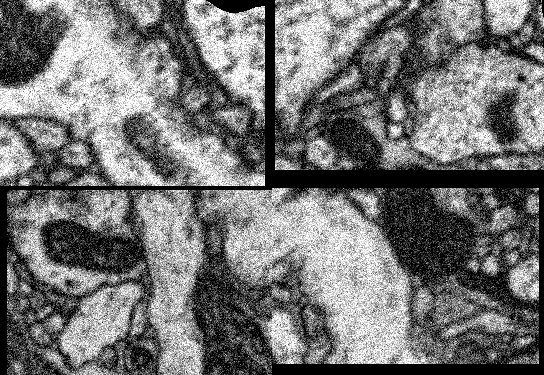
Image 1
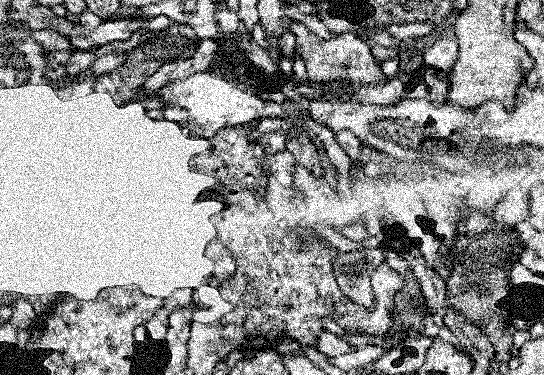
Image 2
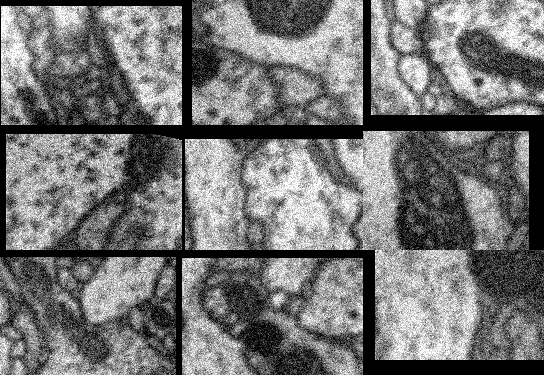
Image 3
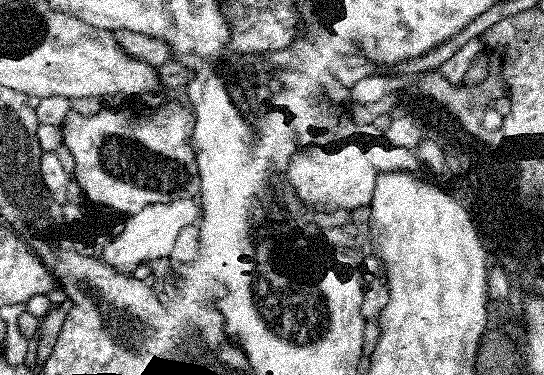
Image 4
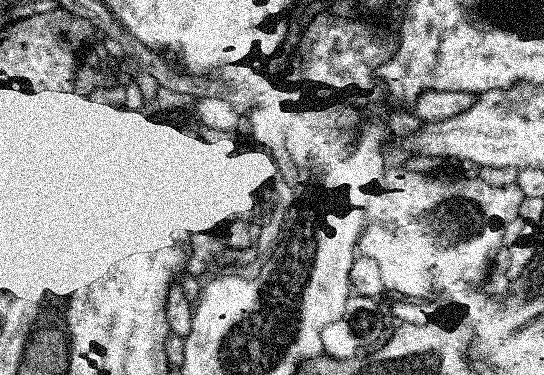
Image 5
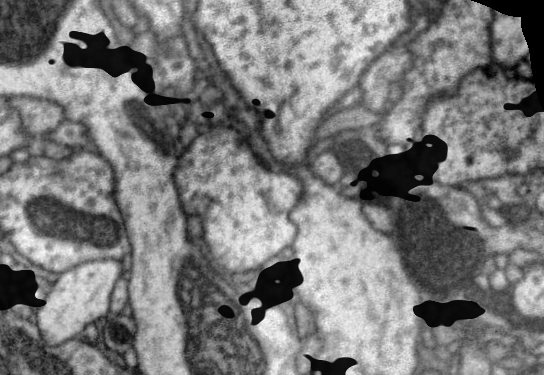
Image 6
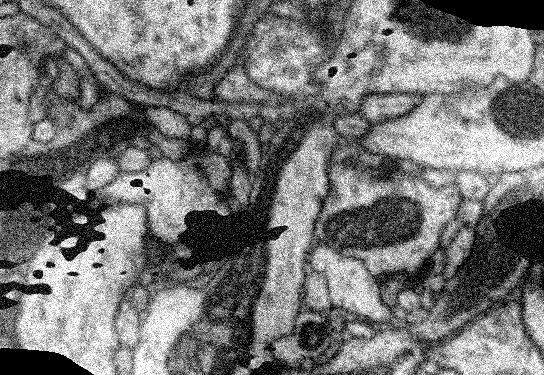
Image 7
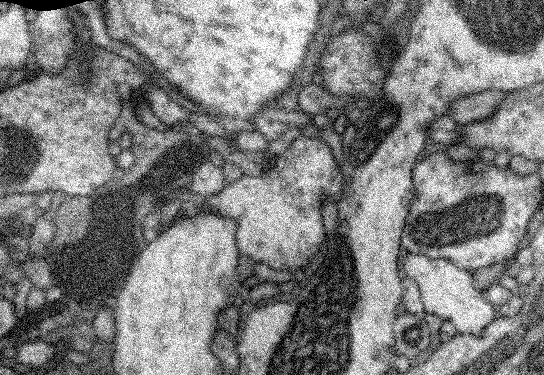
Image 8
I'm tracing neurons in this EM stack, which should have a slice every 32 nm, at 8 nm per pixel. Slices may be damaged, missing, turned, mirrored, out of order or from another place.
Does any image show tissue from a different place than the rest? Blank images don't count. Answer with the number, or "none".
2

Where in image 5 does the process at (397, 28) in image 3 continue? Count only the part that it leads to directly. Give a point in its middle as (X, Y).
(532, 209)

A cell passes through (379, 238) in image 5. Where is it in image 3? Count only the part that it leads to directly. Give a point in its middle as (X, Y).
(127, 279)

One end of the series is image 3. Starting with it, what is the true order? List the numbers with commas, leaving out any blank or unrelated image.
3, 6, 1, 8, 4, 7, 5

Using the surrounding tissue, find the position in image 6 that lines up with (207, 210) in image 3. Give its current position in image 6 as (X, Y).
(142, 214)

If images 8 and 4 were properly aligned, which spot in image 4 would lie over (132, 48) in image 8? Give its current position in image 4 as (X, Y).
(494, 8)

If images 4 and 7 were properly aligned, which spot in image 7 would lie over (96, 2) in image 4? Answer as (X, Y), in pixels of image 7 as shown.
(449, 71)

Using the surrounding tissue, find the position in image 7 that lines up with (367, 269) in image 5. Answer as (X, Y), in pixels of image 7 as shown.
(316, 283)

